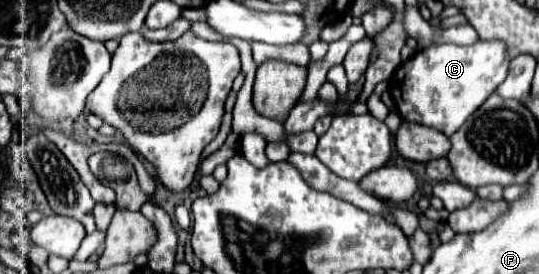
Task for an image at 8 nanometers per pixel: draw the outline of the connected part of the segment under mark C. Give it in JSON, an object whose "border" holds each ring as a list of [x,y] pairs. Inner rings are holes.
{"border":[[[483,41],[475,45],[433,45],[409,57],[393,75],[391,89],[397,111],[403,119],[433,127],[451,137],[497,89],[507,77],[509,59],[501,41]]]}

